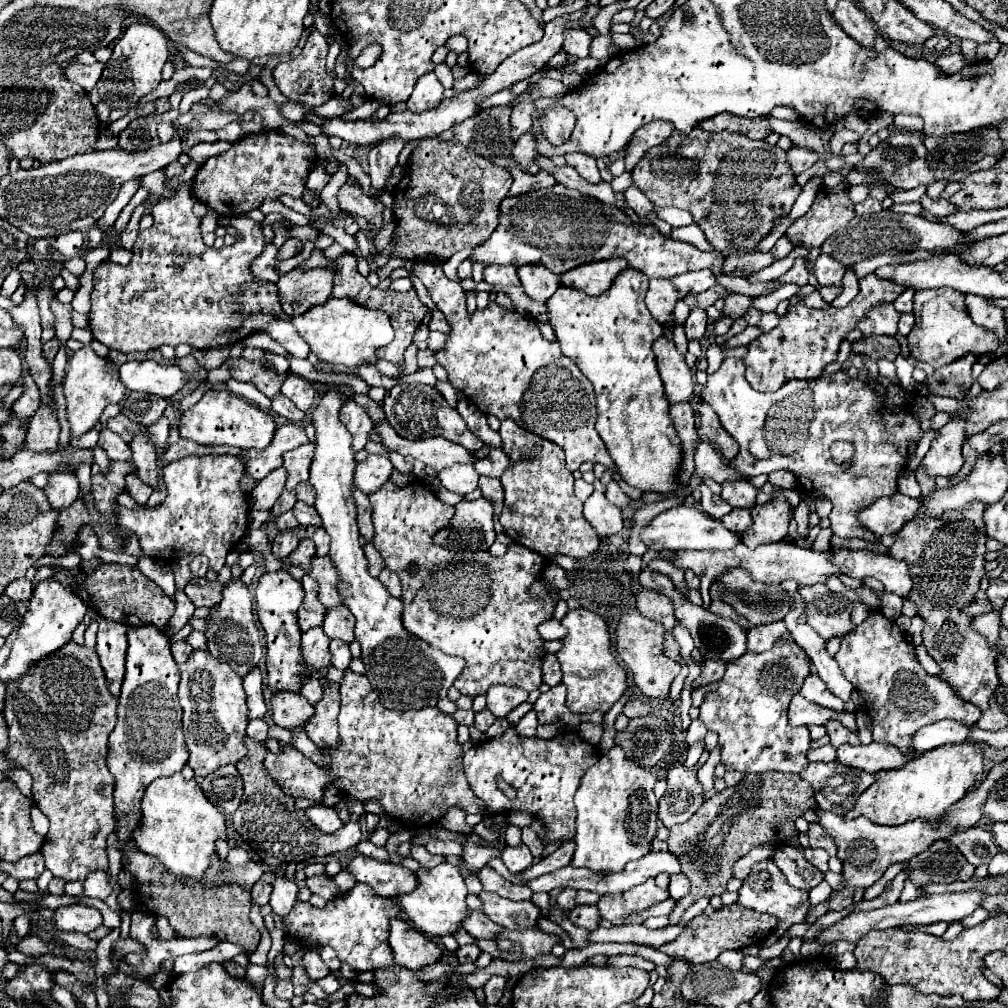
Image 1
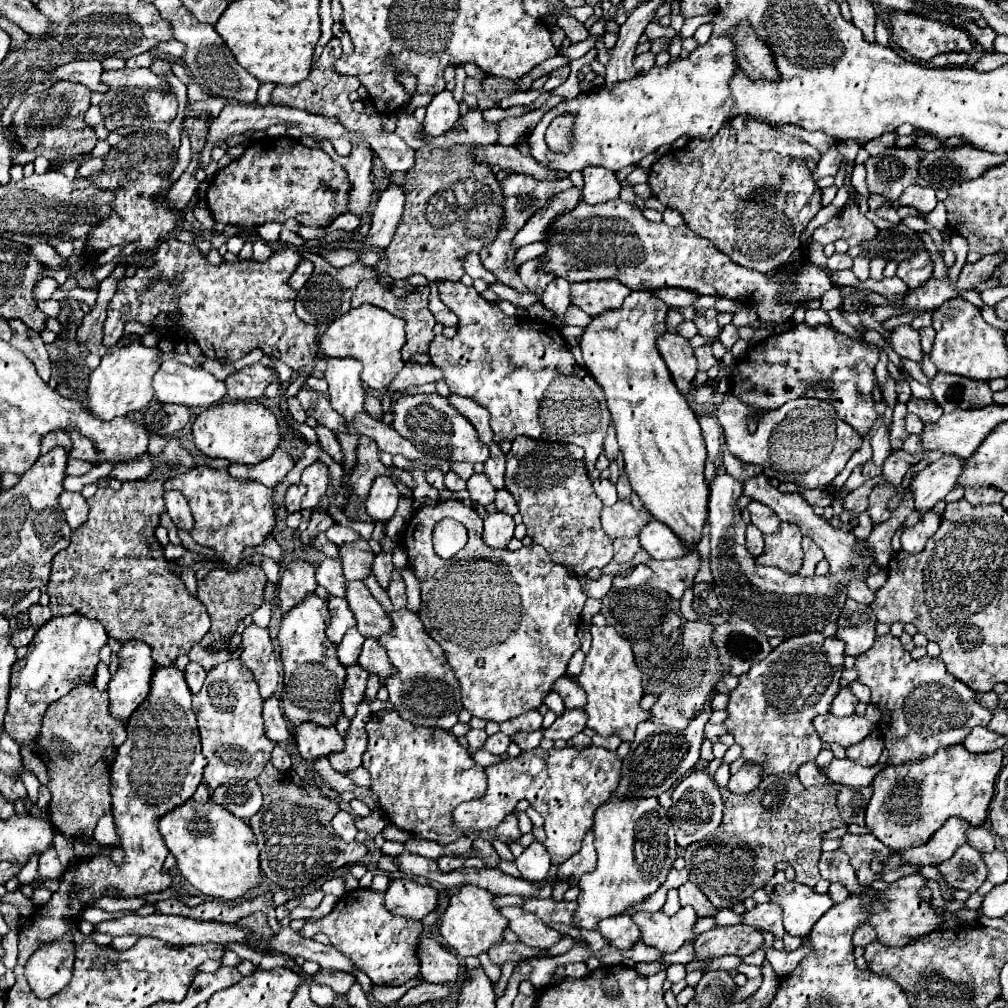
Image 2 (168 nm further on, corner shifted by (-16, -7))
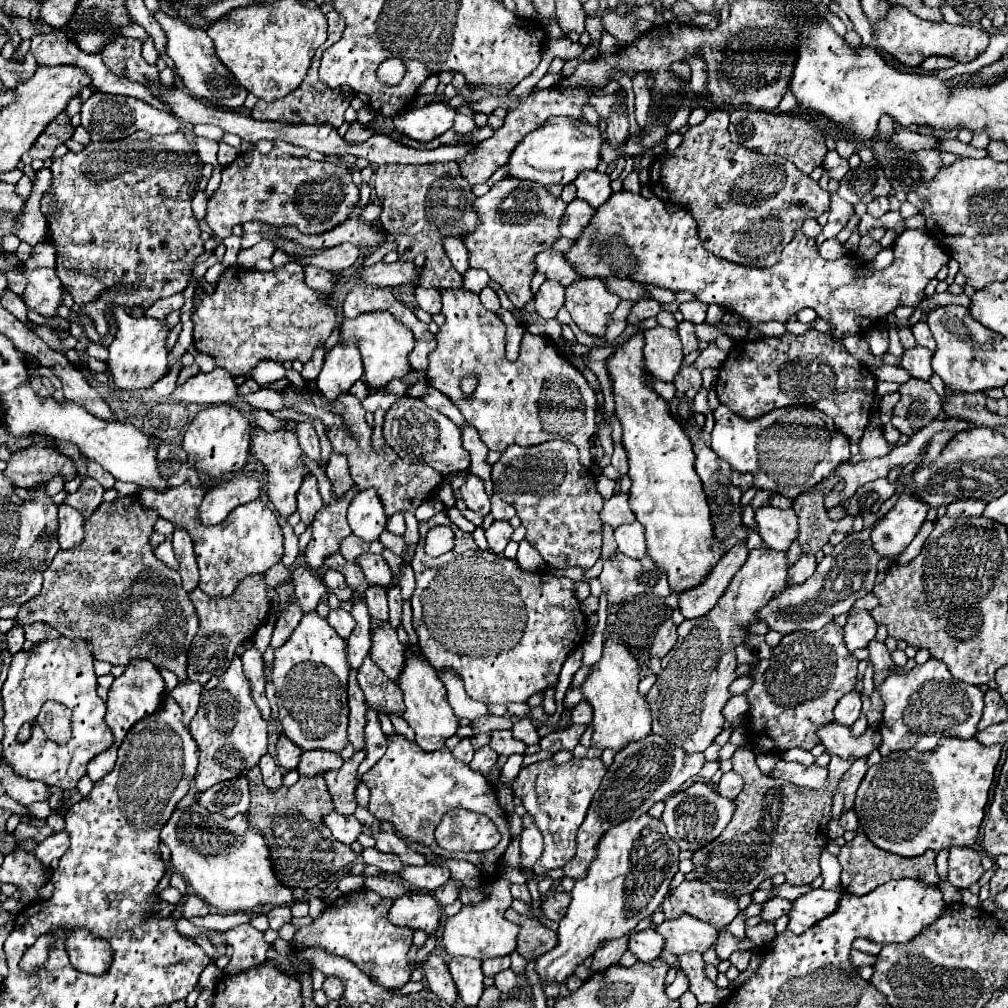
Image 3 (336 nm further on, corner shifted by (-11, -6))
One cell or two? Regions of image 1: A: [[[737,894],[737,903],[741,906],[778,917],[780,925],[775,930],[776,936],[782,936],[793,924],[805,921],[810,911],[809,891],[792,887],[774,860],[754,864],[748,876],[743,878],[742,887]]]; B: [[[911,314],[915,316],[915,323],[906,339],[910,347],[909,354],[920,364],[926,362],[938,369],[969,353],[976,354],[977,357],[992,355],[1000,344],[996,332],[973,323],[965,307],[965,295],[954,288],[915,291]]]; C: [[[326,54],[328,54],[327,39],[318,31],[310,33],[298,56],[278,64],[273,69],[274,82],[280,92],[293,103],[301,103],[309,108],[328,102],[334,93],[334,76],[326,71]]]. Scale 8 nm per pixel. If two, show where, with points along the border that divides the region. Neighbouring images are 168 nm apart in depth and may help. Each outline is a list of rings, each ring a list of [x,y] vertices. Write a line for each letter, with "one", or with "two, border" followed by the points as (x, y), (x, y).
A: one
B: one
C: one

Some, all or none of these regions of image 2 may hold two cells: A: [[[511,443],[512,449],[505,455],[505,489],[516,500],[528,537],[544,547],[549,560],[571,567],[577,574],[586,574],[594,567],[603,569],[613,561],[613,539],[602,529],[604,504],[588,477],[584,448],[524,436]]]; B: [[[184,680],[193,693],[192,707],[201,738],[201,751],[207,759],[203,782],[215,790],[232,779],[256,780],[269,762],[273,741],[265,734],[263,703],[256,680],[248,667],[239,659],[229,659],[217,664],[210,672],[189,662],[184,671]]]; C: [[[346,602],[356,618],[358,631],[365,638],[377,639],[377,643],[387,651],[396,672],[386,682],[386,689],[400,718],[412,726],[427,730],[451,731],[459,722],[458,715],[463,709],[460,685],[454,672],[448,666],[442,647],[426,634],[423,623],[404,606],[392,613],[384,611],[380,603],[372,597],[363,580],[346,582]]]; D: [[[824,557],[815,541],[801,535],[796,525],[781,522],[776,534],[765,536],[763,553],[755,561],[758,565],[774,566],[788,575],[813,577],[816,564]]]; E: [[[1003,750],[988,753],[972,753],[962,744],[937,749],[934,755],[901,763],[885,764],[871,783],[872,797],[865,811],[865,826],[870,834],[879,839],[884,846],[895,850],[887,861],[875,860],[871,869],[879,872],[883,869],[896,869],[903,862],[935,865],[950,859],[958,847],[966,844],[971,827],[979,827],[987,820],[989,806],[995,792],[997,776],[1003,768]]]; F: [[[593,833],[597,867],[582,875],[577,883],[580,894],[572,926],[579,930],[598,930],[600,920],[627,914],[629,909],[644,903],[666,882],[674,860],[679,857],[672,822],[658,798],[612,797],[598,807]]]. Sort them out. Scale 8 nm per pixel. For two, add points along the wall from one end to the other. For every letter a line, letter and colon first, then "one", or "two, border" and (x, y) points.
A: one
B: two, border (207, 672), (202, 686), (193, 696)
C: two, border (389, 614), (392, 628), (377, 640)
D: two, border (803, 536), (800, 541), (802, 561), (801, 567), (797, 571), (798, 573)
E: two, border (971, 826), (960, 817), (952, 816), (922, 845), (895, 851)
F: one

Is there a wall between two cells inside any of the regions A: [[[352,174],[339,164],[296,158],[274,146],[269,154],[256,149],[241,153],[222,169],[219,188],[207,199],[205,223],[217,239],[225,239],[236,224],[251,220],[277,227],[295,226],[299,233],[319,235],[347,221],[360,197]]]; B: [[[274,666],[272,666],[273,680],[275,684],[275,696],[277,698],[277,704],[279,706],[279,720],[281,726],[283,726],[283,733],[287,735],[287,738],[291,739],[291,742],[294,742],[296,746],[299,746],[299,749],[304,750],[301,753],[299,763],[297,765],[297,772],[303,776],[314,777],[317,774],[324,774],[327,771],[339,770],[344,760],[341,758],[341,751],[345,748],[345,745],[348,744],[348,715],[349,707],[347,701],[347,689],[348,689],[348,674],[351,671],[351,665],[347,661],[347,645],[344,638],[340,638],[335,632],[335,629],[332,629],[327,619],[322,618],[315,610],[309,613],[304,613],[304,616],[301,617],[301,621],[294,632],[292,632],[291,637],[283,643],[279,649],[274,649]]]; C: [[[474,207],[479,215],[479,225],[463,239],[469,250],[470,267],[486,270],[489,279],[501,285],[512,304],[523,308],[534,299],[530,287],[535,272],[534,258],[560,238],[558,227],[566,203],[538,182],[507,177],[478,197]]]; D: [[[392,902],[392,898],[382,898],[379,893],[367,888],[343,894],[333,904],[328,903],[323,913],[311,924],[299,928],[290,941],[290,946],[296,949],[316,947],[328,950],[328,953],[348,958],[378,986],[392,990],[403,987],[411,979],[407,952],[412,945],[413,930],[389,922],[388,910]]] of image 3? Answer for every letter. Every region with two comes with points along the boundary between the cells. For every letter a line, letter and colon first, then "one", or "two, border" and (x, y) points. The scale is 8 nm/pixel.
A: one
B: two, border (304, 750), (318, 748), (329, 749), (332, 752), (339, 753)
C: one
D: one

